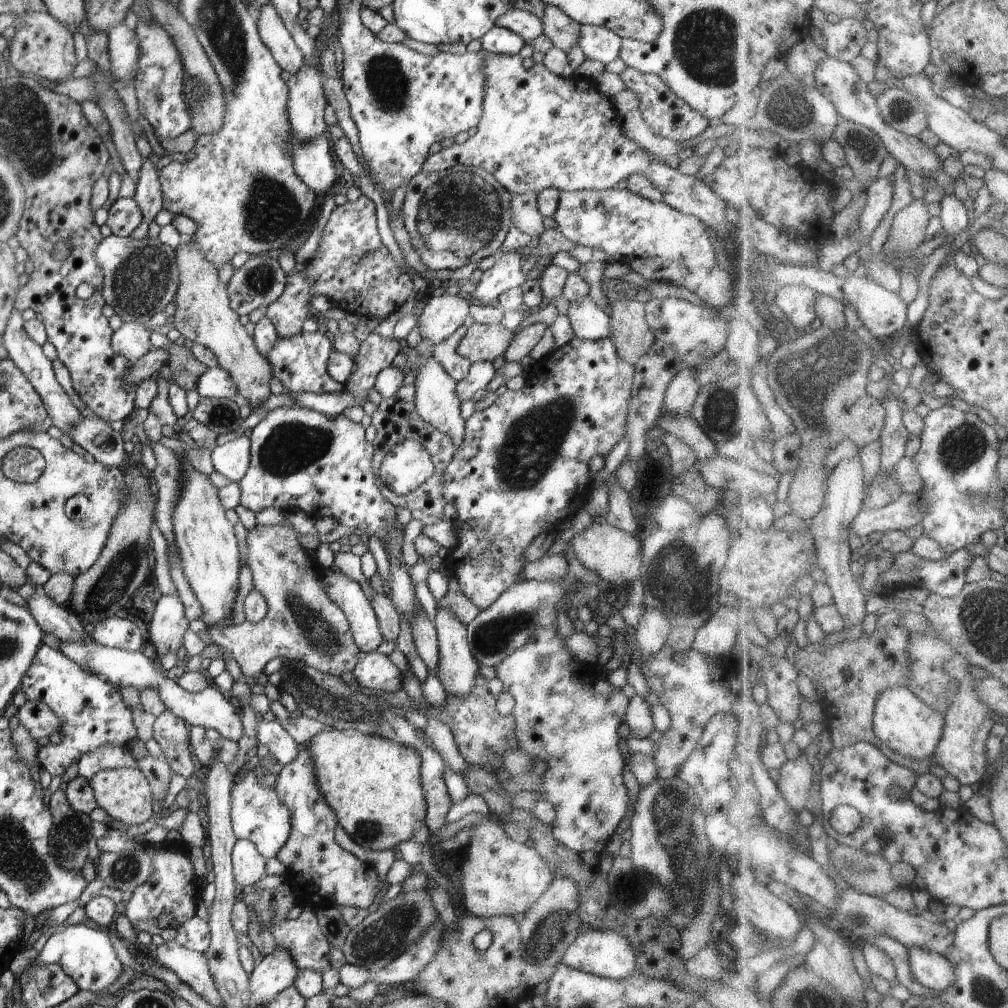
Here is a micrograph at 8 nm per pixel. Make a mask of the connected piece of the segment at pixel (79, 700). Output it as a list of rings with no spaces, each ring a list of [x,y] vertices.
[[[43,644],[22,678],[20,690],[26,694],[28,701],[44,702],[63,723],[60,742],[46,746],[40,746],[38,740],[32,738],[32,734],[29,734],[22,724],[11,732],[16,752],[30,770],[34,768],[34,763],[38,762],[39,767],[36,768],[40,774],[47,771],[52,777],[61,777],[66,768],[84,754],[93,752],[104,744],[127,746],[130,740],[137,738],[132,712],[124,704],[118,688],[98,675],[84,671],[60,650]]]

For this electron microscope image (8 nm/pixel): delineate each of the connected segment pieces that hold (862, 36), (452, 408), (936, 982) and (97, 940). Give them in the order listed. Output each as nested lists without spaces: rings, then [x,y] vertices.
[[[814,8],[811,13],[812,24],[824,30],[825,45],[830,57],[852,63],[861,56],[864,46],[868,44],[868,32],[862,20],[846,18],[838,24],[826,19],[826,12]]]
[[[409,346],[400,347],[400,350],[406,354],[410,368],[416,372],[414,384],[417,414],[430,426],[434,426],[436,430],[450,436],[450,439],[454,442],[454,447],[460,448],[460,444],[464,440],[465,421],[460,411],[461,402],[458,400],[458,394],[456,394],[456,382],[434,356],[422,358],[422,356],[418,356],[416,348],[410,348]]]
[[[914,946],[910,948],[910,962],[914,980],[926,988],[944,992],[958,982],[956,966],[944,954]]]
[[[85,923],[68,926],[66,930],[56,932],[48,938],[48,942],[34,962],[42,964],[42,966],[58,964],[64,973],[74,980],[79,990],[100,993],[110,984],[116,984],[118,976],[125,969],[114,951],[113,943],[108,935],[106,932],[86,926]]]

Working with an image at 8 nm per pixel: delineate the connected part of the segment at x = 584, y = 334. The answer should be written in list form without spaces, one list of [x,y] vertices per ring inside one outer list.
[[[589,295],[582,302],[571,302],[566,316],[576,338],[580,340],[612,339],[609,315]]]

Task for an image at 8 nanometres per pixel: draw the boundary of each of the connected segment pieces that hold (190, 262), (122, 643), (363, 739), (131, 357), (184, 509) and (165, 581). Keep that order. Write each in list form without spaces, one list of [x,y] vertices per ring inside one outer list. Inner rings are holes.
[[[189,241],[180,244],[175,252],[180,274],[173,299],[177,309],[173,315],[175,328],[186,340],[207,347],[216,356],[219,367],[232,376],[236,392],[248,399],[250,410],[256,411],[272,394],[270,381],[273,372],[270,362],[258,352],[254,338],[246,332],[238,314],[230,307],[227,286],[220,281],[218,270],[204,258],[200,248]]]
[[[109,617],[98,622],[90,636],[98,644],[126,651],[140,651],[144,644],[138,626],[130,620],[118,617]]]
[[[333,729],[330,731],[322,731],[316,736],[310,738],[310,740],[305,742],[312,752],[312,762],[314,762],[314,774],[316,774],[316,784],[318,784],[318,790],[320,794],[324,796],[326,803],[332,810],[334,810],[337,818],[338,824],[344,828],[346,833],[350,835],[352,840],[360,845],[364,849],[369,849],[373,851],[390,851],[393,850],[394,846],[400,844],[401,842],[410,841],[412,836],[414,836],[414,830],[422,822],[425,821],[427,804],[424,796],[424,790],[420,786],[420,770],[421,763],[420,754],[416,752],[415,748],[410,748],[410,746],[404,746],[404,744],[398,744],[398,742],[392,742],[382,736],[368,736],[358,732],[354,729]]]
[[[138,322],[123,323],[116,332],[113,332],[111,339],[112,350],[117,356],[126,358],[128,362],[136,362],[144,354],[150,352],[151,331]]]
[[[178,455],[180,458],[184,458],[184,480],[182,480],[182,490],[180,490],[180,500],[178,500],[178,504],[176,504],[176,508],[174,508],[174,512],[172,512],[172,520],[174,520],[174,535],[176,540],[176,545],[178,546],[180,561],[182,570],[184,570],[184,575],[186,576],[186,579],[188,580],[189,586],[194,592],[194,596],[196,596],[196,599],[198,602],[200,602],[200,606],[202,606],[202,612],[204,612],[204,616],[202,616],[202,619],[204,623],[206,624],[207,628],[210,628],[210,626],[218,626],[220,622],[224,622],[224,624],[230,624],[232,612],[233,612],[233,604],[236,602],[236,598],[238,596],[238,588],[239,588],[239,575],[240,575],[240,552],[238,547],[238,542],[240,539],[240,530],[236,526],[233,526],[232,523],[226,518],[226,511],[222,507],[222,504],[220,504],[220,500],[218,498],[218,488],[212,484],[212,482],[209,480],[208,475],[202,474],[202,472],[198,472],[198,470],[195,470],[192,465],[190,465],[187,462],[187,459],[183,455]]]
[[[152,524],[152,559],[153,569],[152,574],[156,578],[158,588],[162,595],[177,594],[174,582],[171,578],[171,569],[168,559],[168,546],[166,538],[157,528],[157,524]]]

